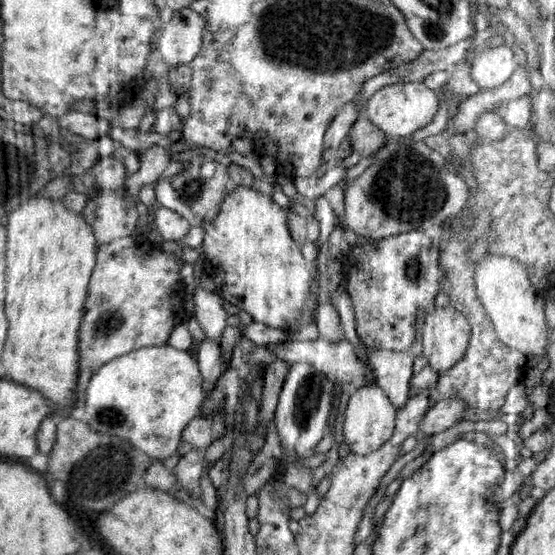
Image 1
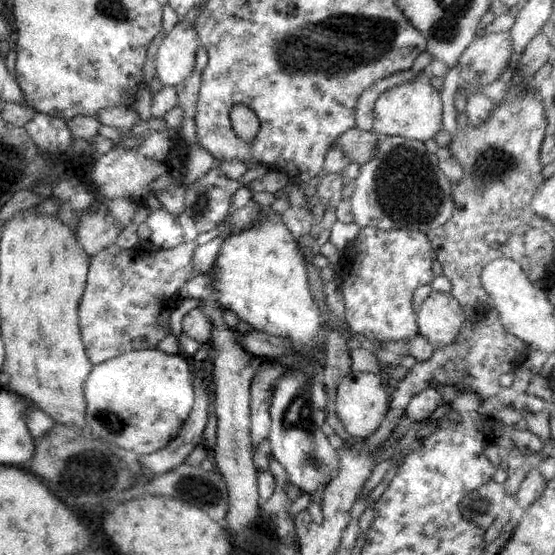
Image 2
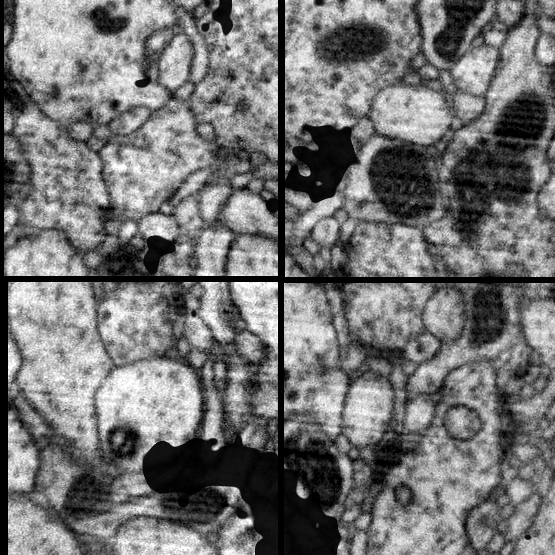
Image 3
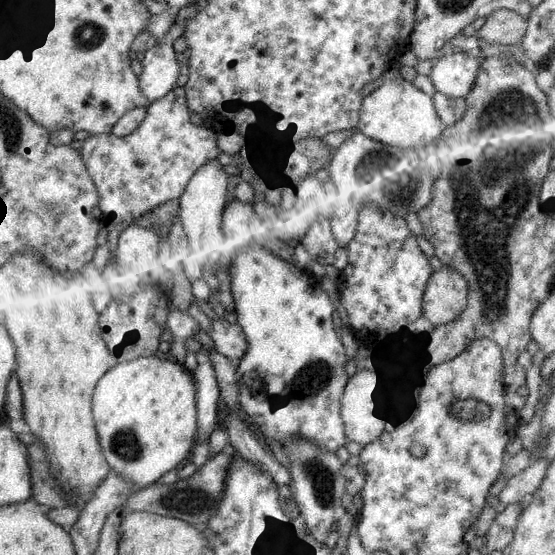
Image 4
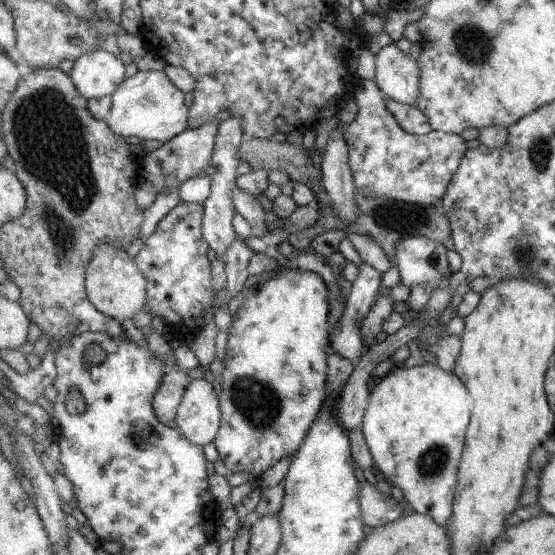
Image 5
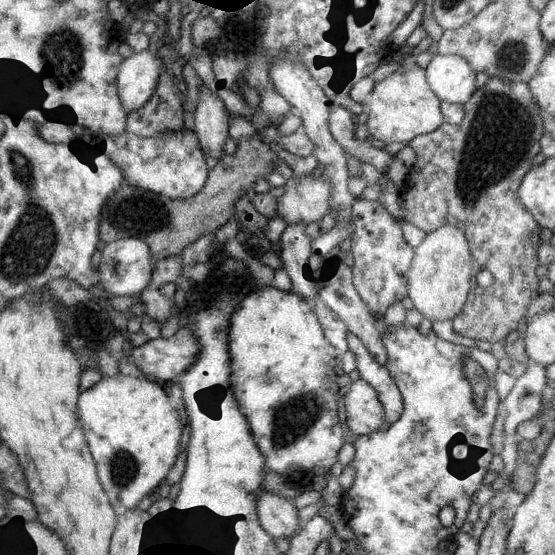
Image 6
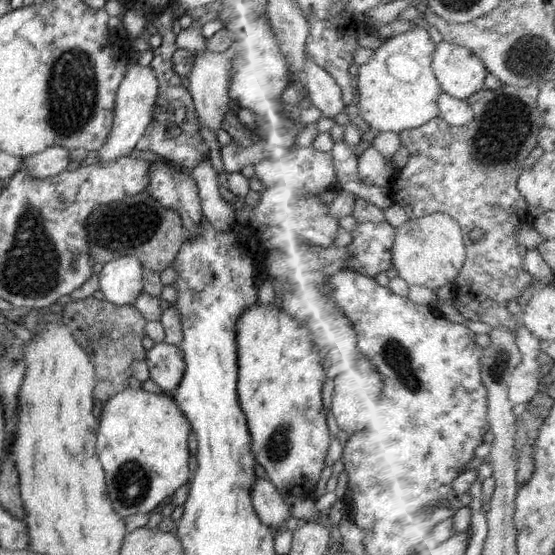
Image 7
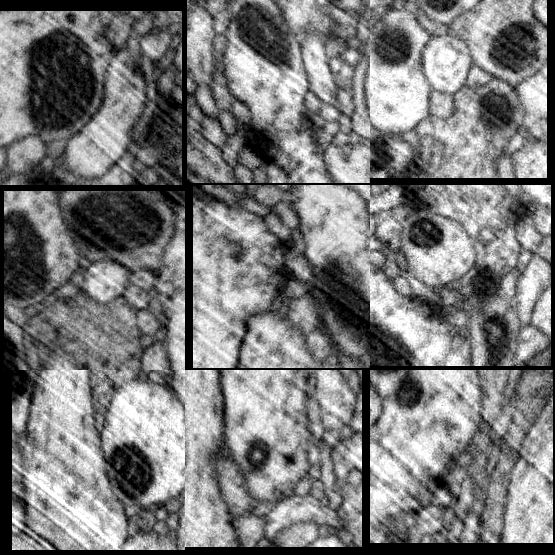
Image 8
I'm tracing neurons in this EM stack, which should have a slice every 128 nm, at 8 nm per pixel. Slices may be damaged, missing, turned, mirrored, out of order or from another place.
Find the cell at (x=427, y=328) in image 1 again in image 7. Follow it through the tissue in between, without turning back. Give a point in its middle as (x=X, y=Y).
(x=428, y=249)

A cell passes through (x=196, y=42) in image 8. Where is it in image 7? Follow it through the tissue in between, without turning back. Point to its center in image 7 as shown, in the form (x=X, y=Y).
(x=208, y=77)

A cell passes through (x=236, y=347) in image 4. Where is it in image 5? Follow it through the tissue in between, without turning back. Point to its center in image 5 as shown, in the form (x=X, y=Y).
(x=346, y=339)

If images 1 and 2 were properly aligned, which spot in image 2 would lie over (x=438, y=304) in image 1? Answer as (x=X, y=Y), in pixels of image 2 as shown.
(x=439, y=295)

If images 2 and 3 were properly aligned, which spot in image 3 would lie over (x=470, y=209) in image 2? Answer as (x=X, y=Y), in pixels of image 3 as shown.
(x=478, y=205)

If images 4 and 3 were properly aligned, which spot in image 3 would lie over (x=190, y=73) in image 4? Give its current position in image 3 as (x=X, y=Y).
(x=201, y=69)

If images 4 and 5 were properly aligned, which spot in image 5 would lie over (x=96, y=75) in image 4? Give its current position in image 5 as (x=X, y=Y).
(x=451, y=73)

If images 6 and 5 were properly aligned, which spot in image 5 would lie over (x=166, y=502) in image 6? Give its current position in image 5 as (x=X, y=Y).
(x=380, y=506)

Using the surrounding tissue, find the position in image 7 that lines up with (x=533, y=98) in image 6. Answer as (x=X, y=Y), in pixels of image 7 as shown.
(x=544, y=95)

